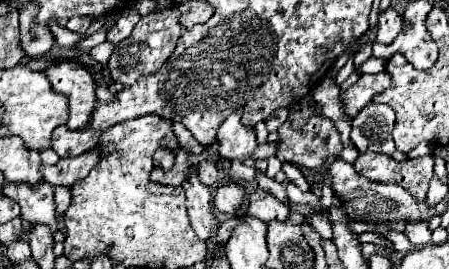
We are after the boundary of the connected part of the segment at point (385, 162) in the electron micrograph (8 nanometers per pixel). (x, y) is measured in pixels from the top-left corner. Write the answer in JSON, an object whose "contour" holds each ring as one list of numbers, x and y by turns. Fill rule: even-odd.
{"contour":[[361,153,353,163,357,173,379,183,397,183,411,191,417,199,423,199,433,177,433,157,425,155,421,159,395,161,381,153]]}

